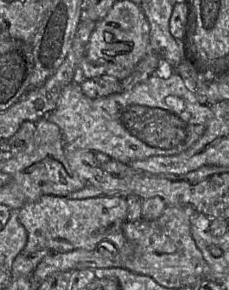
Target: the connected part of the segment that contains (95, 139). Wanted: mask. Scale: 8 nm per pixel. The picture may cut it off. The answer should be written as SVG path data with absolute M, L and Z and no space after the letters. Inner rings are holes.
M173 73L169 78L152 75L129 91L97 99L85 96L80 83L73 81L62 90L54 110L44 117L60 128L66 145L103 153L110 159L129 164L152 156L172 156L186 151L204 134L213 112L211 106L201 104L187 88L183 79Z

